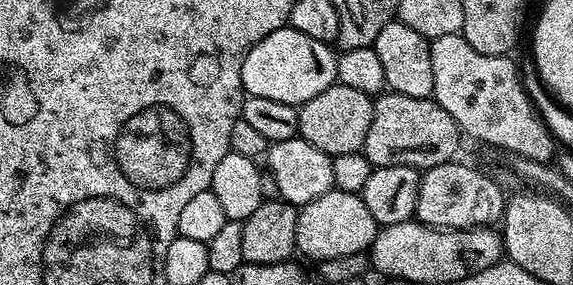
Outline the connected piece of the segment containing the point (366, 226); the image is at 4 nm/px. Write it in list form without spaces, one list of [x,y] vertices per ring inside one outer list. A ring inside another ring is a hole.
[[[331,189],[323,192],[319,200],[311,200],[297,211],[295,224],[296,253],[306,254],[314,263],[335,260],[335,256],[364,254],[372,246],[378,232],[375,216],[367,209],[360,194]]]

